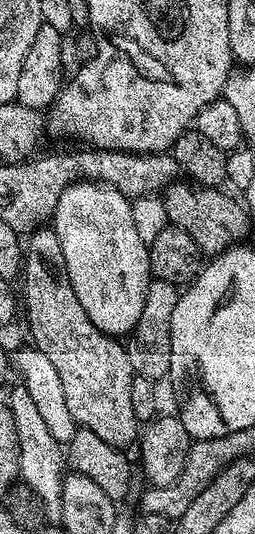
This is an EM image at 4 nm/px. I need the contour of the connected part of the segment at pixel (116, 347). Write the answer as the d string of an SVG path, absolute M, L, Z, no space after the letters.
M36 227L25 240L21 273L21 304L27 307L27 324L35 339L34 347L53 362L76 425L93 430L109 446L127 450L141 432L141 421L133 414L130 393L133 373L127 349L118 339L107 336L89 322L66 274L65 254L61 254L61 242L54 227Z

